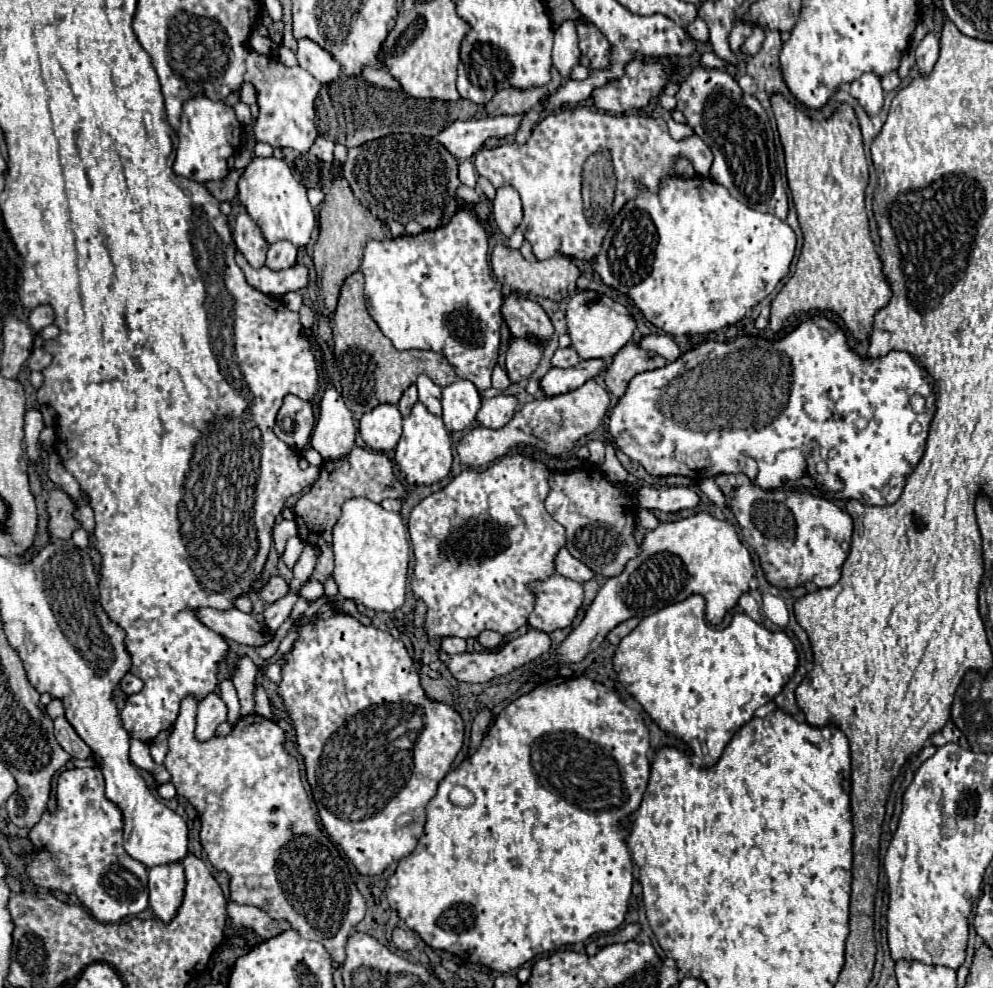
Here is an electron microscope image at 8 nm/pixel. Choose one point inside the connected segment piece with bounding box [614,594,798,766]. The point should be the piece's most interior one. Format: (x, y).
(699, 684)

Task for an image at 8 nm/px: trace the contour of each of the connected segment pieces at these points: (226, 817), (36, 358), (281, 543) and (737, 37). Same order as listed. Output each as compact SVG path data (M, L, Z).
M192 696L184 698L180 704L164 766L172 774L178 796L186 798L200 816L200 842L210 864L230 876L232 902L256 906L274 920L286 920L302 938L320 942L328 950L332 966L340 968L346 958L346 938L364 918L366 904L338 848L316 822L316 812L310 808L308 792L300 778L300 760L286 750L286 732L274 720L250 714L242 716L226 738L214 736L206 742L198 742L194 734L194 704L196 700Z
M34 348L32 356L28 360L28 366L30 366L30 370L44 370L50 364L50 360L52 360L52 356L48 352L44 352L42 348Z
M282 520L274 526L274 546L276 546L276 552L282 556L284 554L284 548L286 548L286 542L296 536L298 530L296 530L296 522L294 520Z
M741 20L736 22L729 34L730 37L728 37L729 47L732 52L736 53L741 48L746 40L744 36L750 36L753 28L754 26L749 22L742 22Z

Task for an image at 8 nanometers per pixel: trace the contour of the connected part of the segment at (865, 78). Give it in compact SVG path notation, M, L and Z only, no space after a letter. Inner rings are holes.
M862 74L858 80L852 82L850 94L860 102L860 106L870 114L878 114L884 104L884 88L880 86L880 78L876 74Z

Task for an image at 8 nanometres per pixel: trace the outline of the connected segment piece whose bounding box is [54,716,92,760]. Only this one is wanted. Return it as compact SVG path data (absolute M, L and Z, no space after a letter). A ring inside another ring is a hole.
M56 718L54 720L54 736L58 740L58 744L72 756L72 758L80 758L86 760L92 756L92 750L86 746L86 742L74 732L74 728L68 724L68 720Z

